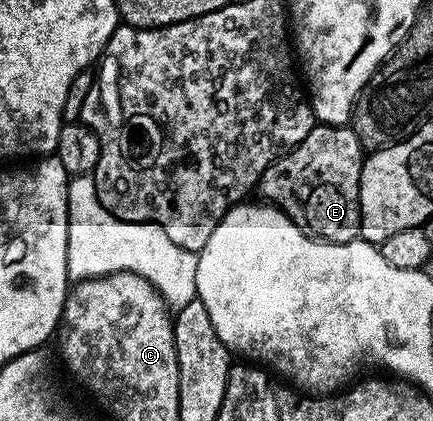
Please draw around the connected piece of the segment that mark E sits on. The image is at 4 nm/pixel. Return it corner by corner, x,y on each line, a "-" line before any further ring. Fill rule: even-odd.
318,123
307,134
307,138
303,138
303,142
299,142
295,147
289,149
288,152
282,152
279,159
271,166
267,166
267,170
261,176
259,185
260,199
268,202
272,207
278,208
285,217
291,222
295,222
295,226
299,226
302,232
307,236
313,237
314,240
325,240
329,244
346,244
352,240
358,239
361,234
361,165
363,163
363,149
359,138
353,133
352,127
342,126
340,124
322,124

